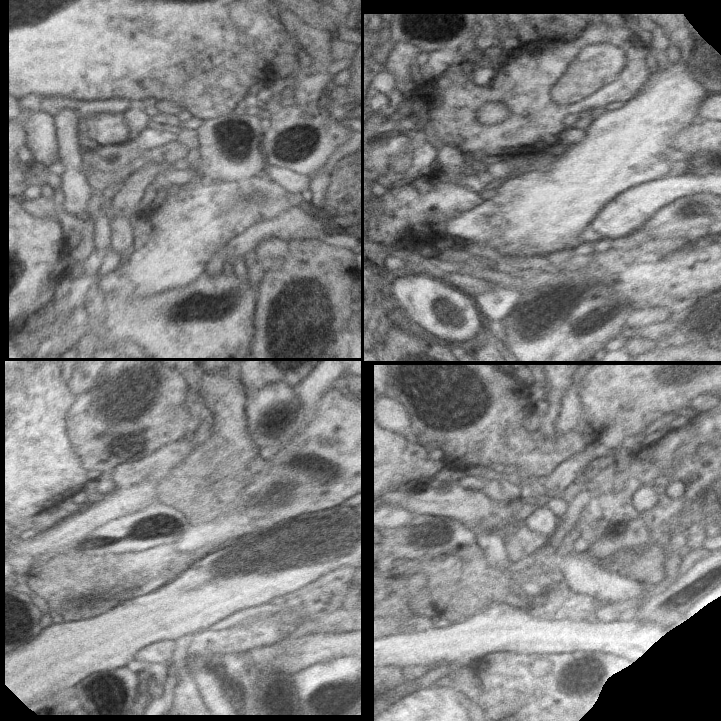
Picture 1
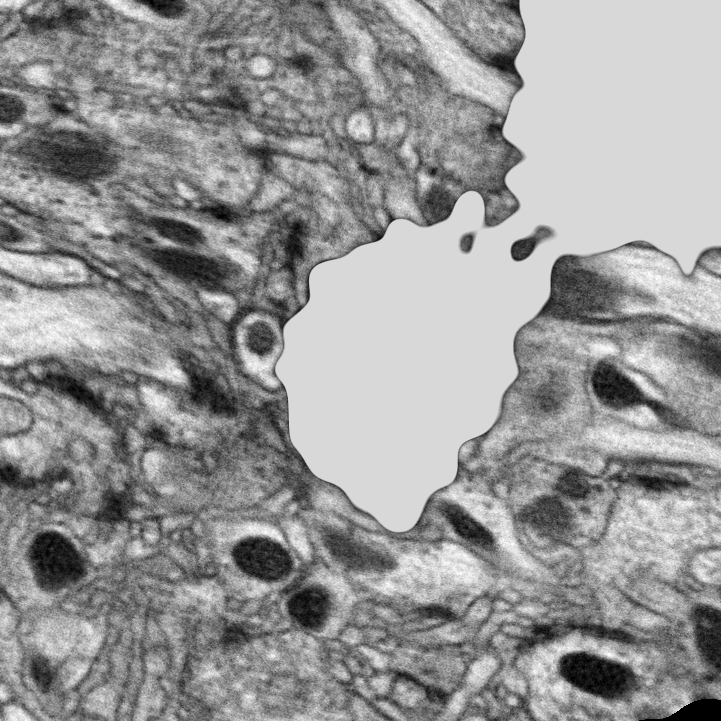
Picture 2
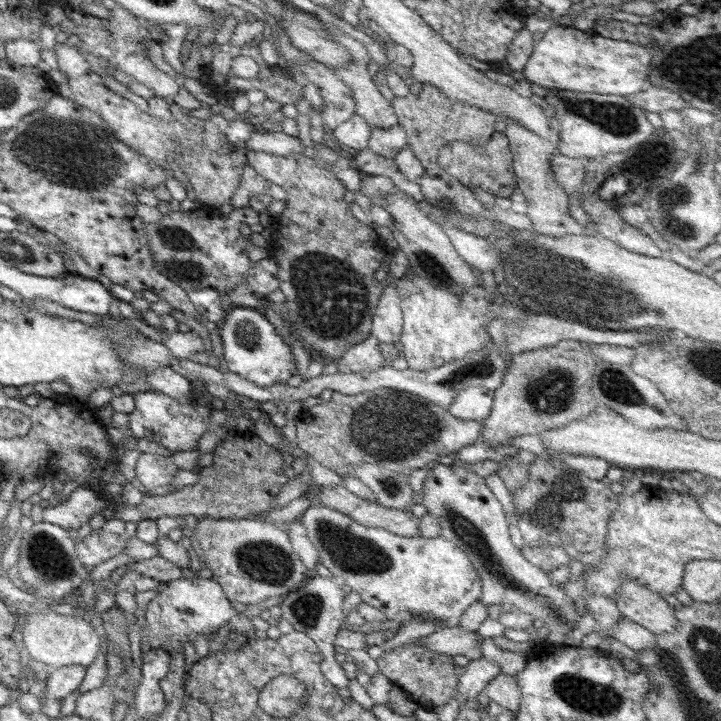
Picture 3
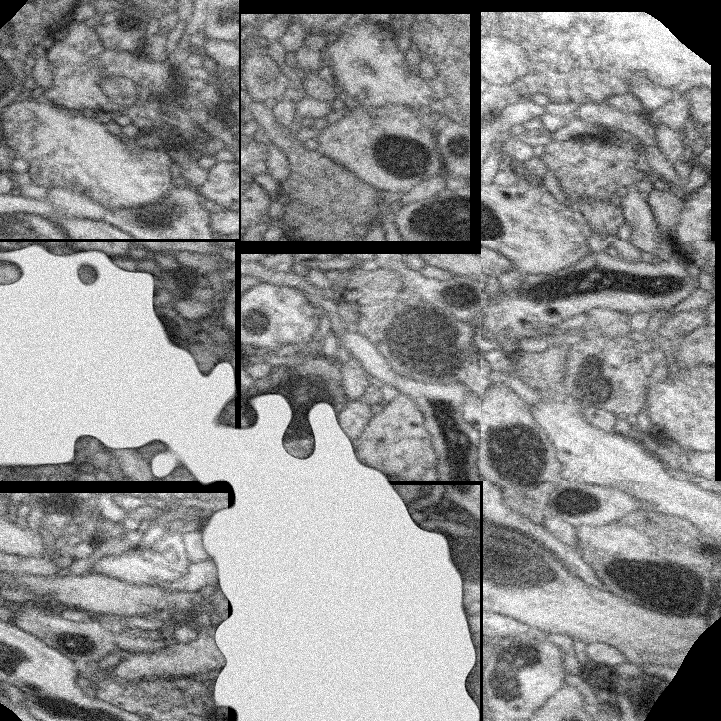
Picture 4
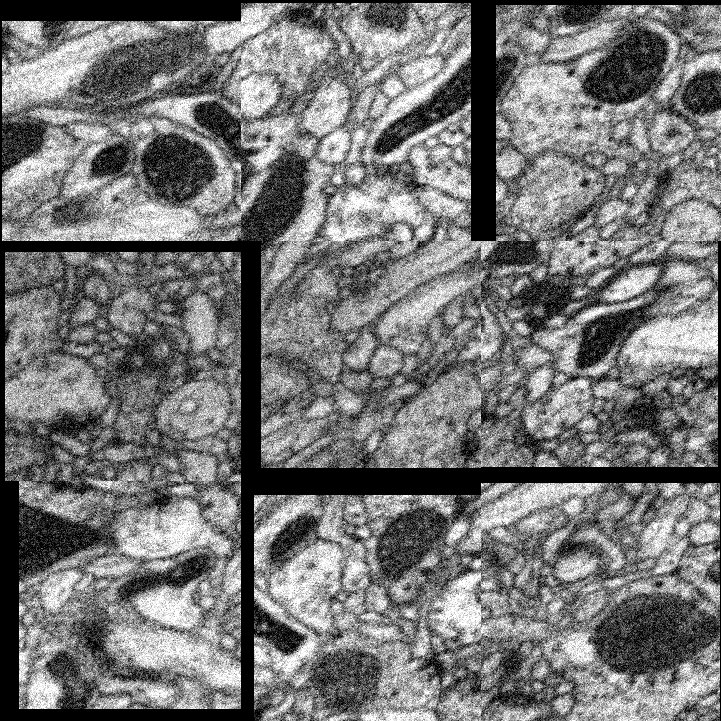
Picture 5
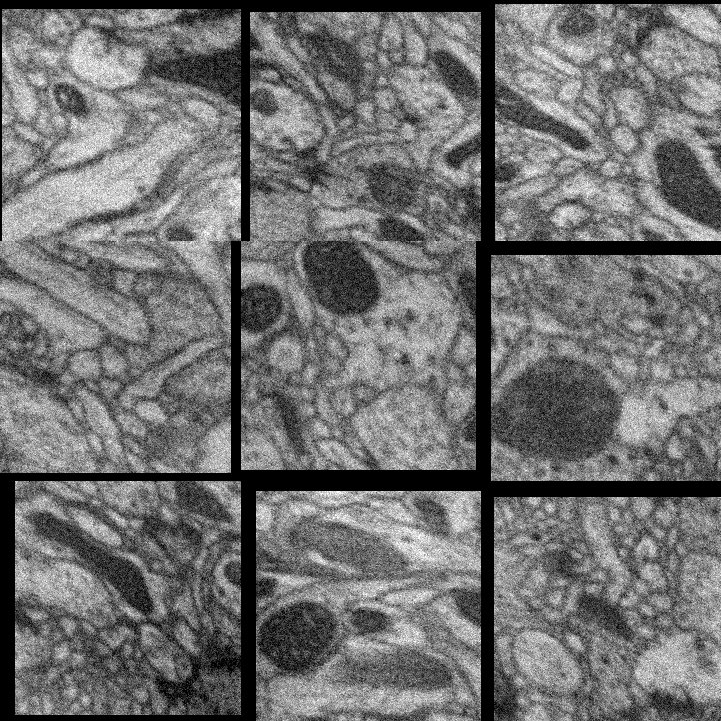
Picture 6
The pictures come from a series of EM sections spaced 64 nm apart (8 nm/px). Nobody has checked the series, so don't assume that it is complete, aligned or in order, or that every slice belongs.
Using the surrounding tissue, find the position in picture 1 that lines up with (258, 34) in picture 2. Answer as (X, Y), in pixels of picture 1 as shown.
(668, 519)

